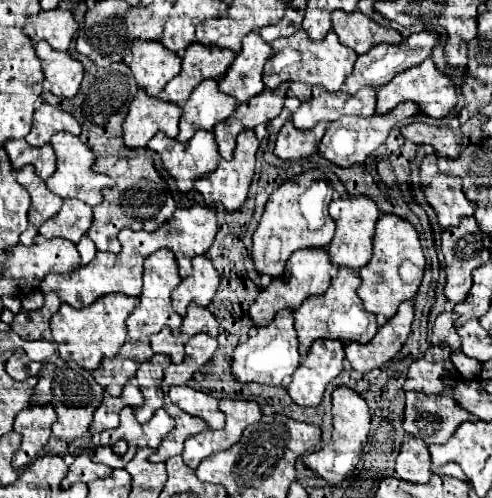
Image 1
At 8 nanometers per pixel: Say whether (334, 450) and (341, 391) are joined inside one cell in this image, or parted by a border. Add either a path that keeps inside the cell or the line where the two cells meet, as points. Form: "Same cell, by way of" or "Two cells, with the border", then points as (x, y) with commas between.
Same cell, by way of (351, 425)

